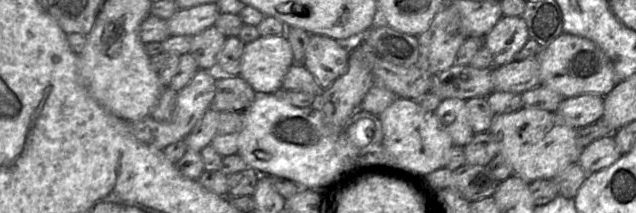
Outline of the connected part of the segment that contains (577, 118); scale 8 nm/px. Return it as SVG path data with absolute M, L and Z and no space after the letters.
M582 94L564 98L555 113L569 126L579 129L597 122L604 112L604 96Z

